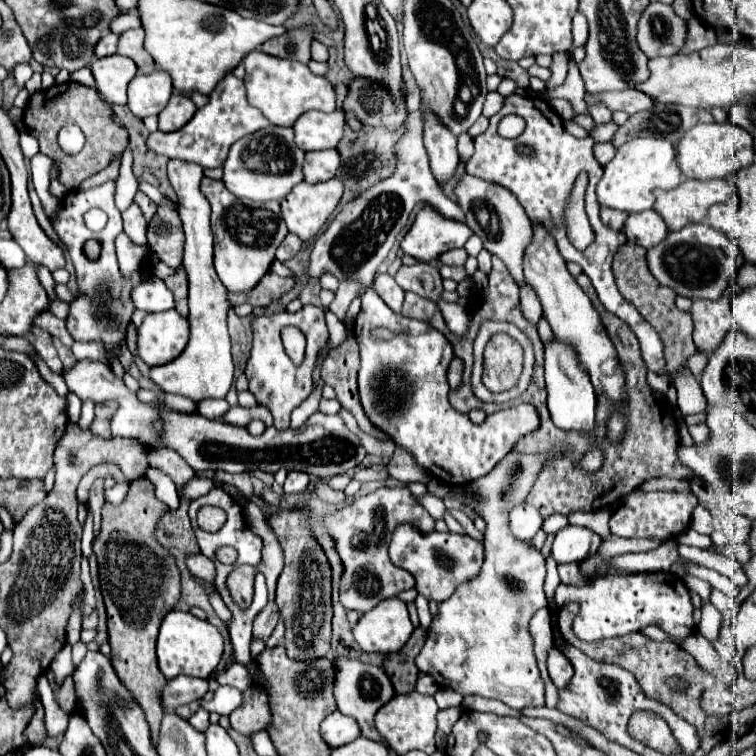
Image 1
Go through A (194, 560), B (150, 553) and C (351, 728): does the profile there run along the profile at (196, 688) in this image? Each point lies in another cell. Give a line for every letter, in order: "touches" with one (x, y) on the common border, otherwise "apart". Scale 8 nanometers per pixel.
A: apart
B: touches (161, 697)
C: apart

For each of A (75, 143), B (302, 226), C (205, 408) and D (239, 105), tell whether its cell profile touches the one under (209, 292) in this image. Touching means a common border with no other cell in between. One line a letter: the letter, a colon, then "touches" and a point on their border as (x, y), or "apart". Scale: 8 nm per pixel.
A: apart
B: apart
C: touches (211, 397)
D: touches (188, 161)

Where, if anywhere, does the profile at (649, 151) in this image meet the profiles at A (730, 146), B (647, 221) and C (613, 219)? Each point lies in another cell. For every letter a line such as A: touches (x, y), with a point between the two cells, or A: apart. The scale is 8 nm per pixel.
A: touches (677, 161)
B: touches (640, 211)
C: touches (615, 208)

